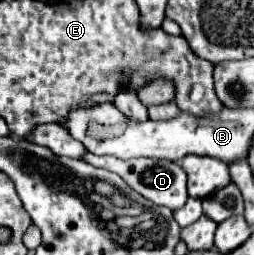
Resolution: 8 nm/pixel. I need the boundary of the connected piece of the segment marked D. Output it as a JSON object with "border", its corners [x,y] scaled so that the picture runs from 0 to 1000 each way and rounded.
{"border":[[[331,600],[323,624],[370,655],[465,678],[528,749],[543,749],[559,773],[591,780],[614,804],[646,804],[646,812],[669,812],[685,827],[685,820],[709,820],[740,780],[732,671],[685,631],[606,631],[606,624],[504,624],[504,631],[488,631],[488,624],[457,624],[441,608],[386,616],[362,600]]]}

